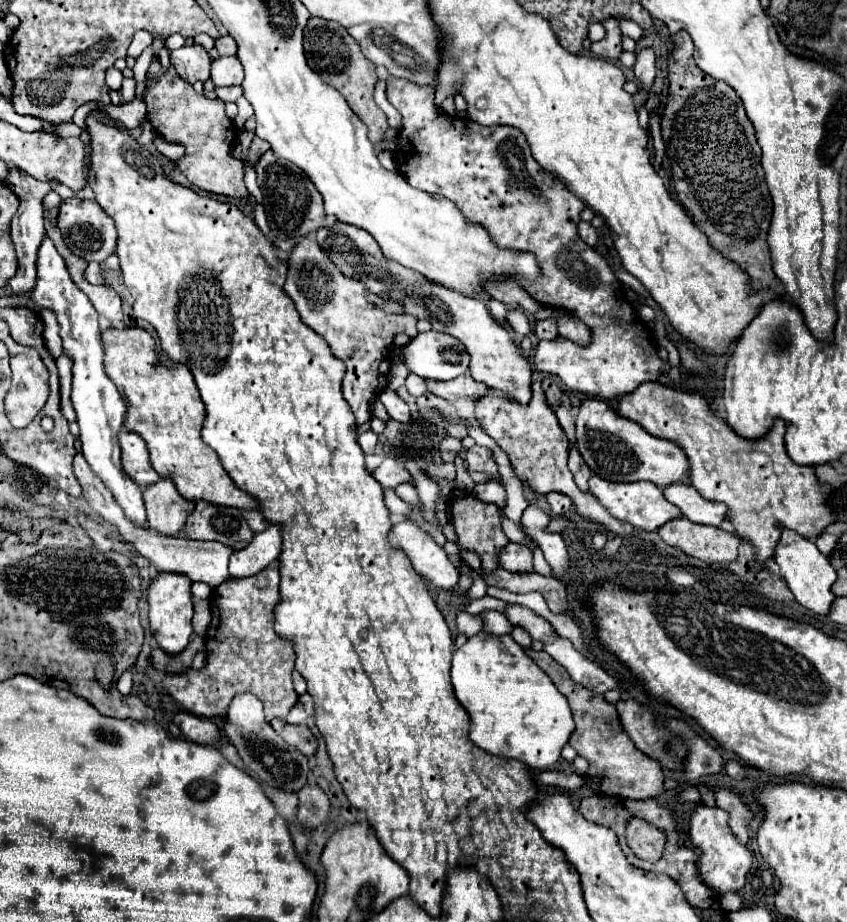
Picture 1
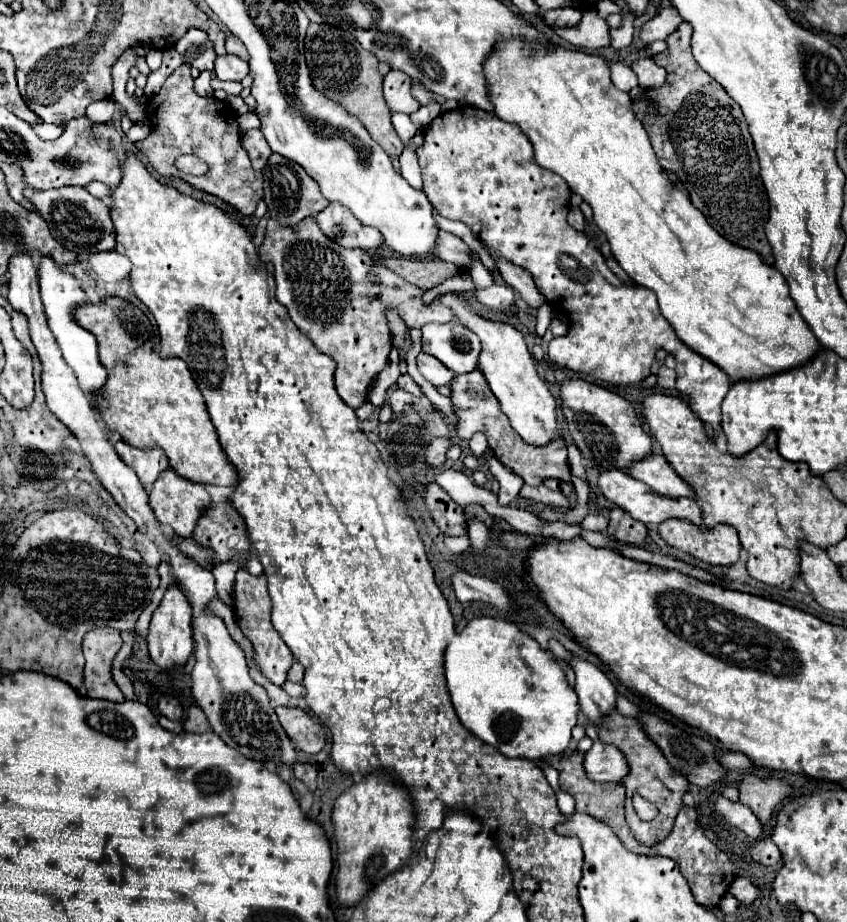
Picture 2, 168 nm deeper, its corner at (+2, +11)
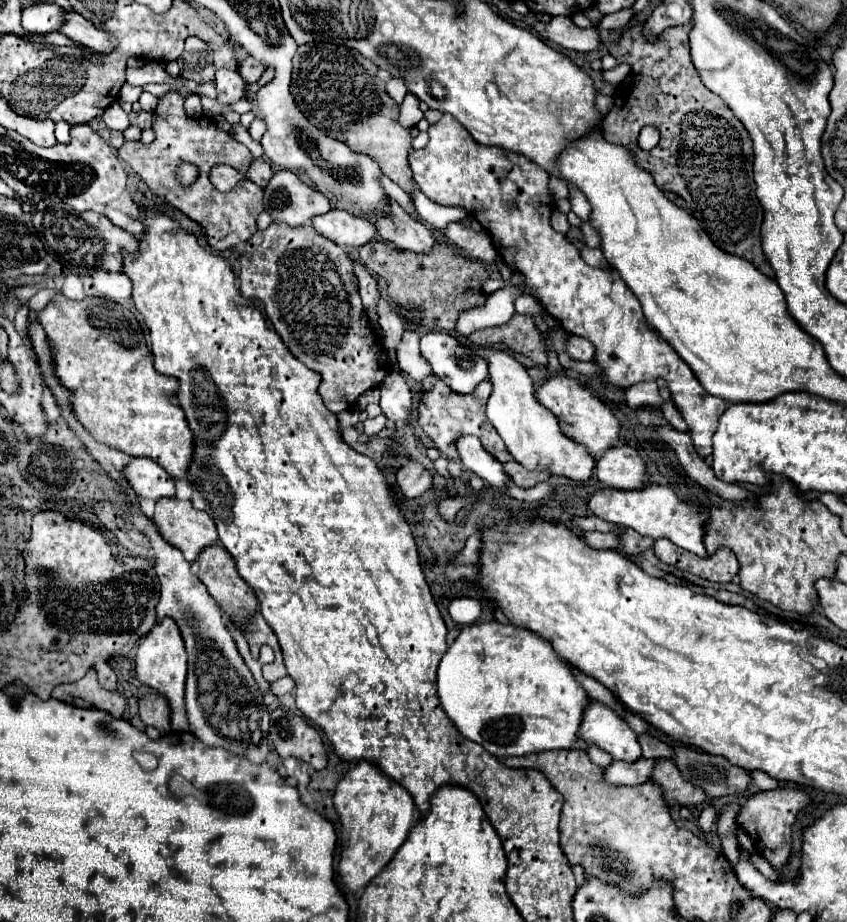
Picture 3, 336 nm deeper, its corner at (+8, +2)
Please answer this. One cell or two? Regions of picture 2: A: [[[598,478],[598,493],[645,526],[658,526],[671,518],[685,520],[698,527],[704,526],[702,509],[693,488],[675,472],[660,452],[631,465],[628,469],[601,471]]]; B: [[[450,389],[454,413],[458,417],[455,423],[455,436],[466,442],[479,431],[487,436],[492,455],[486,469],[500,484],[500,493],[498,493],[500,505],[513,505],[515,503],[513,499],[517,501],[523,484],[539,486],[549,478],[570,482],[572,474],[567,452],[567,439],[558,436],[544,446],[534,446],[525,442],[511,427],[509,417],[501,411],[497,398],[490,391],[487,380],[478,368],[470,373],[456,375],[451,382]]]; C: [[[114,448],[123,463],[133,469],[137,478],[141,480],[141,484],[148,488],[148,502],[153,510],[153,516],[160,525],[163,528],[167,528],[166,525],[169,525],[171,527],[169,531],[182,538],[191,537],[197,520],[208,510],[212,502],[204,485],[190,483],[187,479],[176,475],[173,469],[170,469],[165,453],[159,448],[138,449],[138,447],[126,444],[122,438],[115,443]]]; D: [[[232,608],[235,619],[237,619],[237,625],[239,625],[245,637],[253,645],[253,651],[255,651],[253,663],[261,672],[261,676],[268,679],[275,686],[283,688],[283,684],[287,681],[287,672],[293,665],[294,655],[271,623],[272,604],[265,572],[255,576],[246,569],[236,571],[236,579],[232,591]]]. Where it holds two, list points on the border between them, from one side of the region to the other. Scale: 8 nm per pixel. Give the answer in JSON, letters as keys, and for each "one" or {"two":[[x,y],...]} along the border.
{"A":{"two":[[623,471],[638,478],[659,494],[673,498],[685,496],[696,500]]},"B":{"two":[[492,455],[504,466],[511,469],[524,483]]},"C":{"two":[[169,468],[165,468],[155,481],[147,487]]},"D":"one"}

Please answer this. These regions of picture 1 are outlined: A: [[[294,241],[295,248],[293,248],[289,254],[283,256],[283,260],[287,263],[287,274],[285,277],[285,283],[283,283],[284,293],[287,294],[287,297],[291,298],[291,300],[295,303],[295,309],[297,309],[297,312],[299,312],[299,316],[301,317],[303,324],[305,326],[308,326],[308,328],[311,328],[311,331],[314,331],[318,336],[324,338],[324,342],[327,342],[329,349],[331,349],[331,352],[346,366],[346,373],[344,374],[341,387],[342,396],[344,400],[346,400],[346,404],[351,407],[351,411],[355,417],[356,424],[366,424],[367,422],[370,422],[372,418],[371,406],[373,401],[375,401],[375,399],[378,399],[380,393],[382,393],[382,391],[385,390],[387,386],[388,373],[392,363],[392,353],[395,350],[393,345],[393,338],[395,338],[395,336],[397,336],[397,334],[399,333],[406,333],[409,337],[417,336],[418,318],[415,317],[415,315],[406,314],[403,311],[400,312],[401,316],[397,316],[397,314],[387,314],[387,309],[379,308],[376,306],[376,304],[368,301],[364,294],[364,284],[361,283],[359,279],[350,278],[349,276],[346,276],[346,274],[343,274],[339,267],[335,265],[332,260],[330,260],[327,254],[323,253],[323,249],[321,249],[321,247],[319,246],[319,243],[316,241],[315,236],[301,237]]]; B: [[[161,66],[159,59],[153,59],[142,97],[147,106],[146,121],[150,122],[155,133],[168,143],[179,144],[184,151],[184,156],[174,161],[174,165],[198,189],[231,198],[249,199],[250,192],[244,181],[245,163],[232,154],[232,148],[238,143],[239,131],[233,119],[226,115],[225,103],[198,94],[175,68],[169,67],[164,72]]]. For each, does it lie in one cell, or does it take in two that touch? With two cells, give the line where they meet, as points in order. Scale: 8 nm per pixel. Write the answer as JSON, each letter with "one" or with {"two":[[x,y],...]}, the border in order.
{"A":"one","B":"one"}

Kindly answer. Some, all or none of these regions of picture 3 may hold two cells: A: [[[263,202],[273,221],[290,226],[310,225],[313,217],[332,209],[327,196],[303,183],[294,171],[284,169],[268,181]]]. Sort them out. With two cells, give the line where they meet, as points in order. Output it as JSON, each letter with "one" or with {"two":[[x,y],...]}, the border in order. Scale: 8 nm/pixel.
{"A":"one"}

